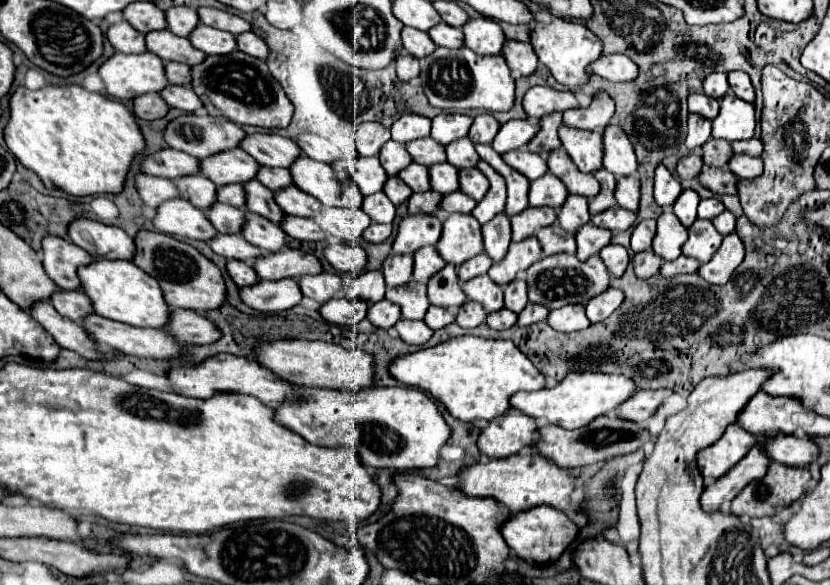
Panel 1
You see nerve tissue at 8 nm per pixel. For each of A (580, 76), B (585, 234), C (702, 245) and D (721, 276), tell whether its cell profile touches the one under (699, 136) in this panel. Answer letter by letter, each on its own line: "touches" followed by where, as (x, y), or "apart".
A: apart
B: apart
C: apart
D: apart

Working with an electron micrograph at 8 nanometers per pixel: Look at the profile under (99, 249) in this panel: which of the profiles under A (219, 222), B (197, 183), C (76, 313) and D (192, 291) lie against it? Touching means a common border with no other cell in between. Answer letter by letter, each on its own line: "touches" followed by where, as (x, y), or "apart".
A: apart
B: apart
C: apart
D: touches (135, 248)

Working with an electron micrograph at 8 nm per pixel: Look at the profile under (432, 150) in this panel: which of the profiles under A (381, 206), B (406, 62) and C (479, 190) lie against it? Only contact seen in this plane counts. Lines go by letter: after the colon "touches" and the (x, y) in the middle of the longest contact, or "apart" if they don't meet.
A: apart
B: apart
C: apart

